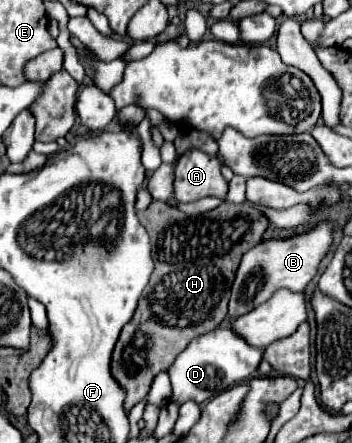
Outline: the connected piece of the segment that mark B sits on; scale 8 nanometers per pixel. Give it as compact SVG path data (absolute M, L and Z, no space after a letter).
M323 219L313 231L285 239L285 241L263 241L257 247L249 249L245 257L241 259L241 265L237 269L237 277L231 285L231 299L229 299L229 317L239 317L249 313L251 309L265 303L277 289L289 289L289 291L303 291L307 283L317 275L319 263L329 251L329 245L333 241L333 227Z

